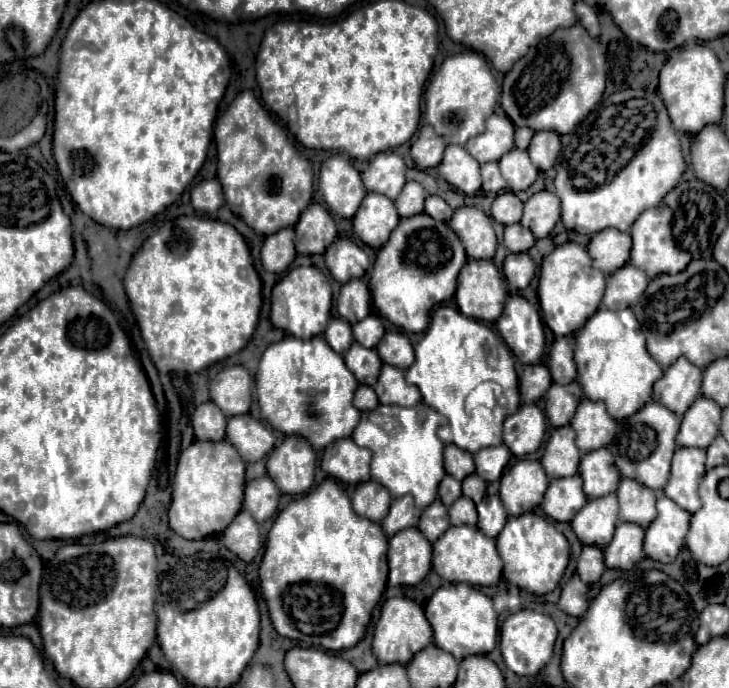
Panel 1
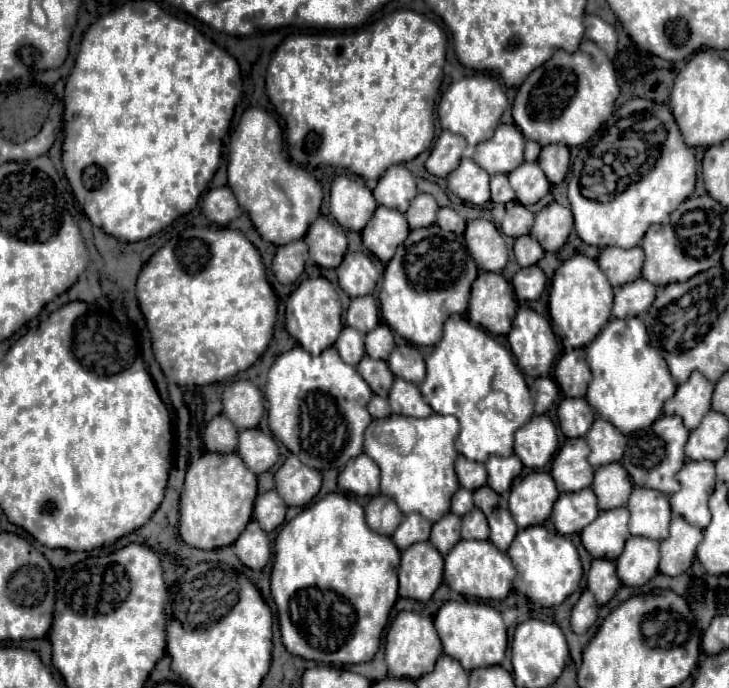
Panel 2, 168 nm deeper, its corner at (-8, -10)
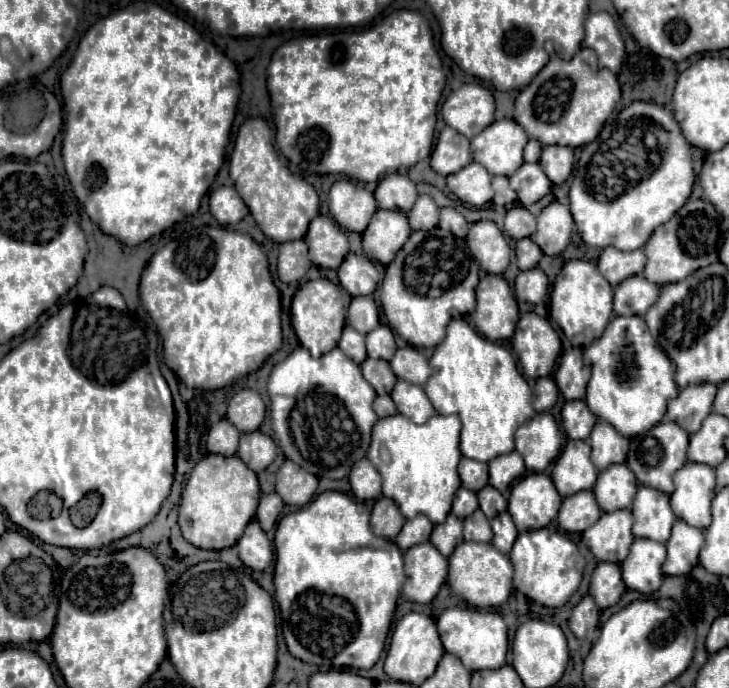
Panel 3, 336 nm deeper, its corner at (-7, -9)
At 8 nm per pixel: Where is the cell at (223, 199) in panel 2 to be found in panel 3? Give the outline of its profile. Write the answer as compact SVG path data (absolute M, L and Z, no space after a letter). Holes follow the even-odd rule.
M220 186L210 194L210 214L220 224L238 224L248 214L248 206L232 186Z

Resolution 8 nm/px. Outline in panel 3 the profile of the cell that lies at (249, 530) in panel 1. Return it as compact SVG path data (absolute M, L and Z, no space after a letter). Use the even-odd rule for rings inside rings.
M252 520L246 526L246 530L244 530L242 538L238 540L236 548L238 548L240 560L252 570L264 570L274 558L272 544L270 544L268 536L264 534L264 530L258 526L256 520Z

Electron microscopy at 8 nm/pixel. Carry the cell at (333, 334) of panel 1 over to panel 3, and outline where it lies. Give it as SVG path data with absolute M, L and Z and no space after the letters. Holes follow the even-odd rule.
M346 326L342 332L342 338L338 342L338 348L352 358L356 364L362 364L366 360L366 346L364 346L364 336L358 334L352 326Z

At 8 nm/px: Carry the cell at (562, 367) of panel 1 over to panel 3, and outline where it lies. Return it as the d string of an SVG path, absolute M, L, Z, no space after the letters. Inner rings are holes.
M574 348L562 354L554 380L566 400L584 398L586 386L590 380L590 368L584 364L580 348Z

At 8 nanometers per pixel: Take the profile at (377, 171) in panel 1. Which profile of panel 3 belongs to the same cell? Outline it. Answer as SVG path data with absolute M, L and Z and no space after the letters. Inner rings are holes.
M394 172L394 174L386 174L380 180L374 196L376 196L378 208L410 212L418 198L418 192L416 192L416 184L406 174Z

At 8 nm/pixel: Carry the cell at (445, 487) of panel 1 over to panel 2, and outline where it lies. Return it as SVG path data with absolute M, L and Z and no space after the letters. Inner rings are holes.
M459 489L455 495L453 495L453 501L451 501L451 513L455 515L465 515L467 511L473 509L473 493L467 491L467 489Z

